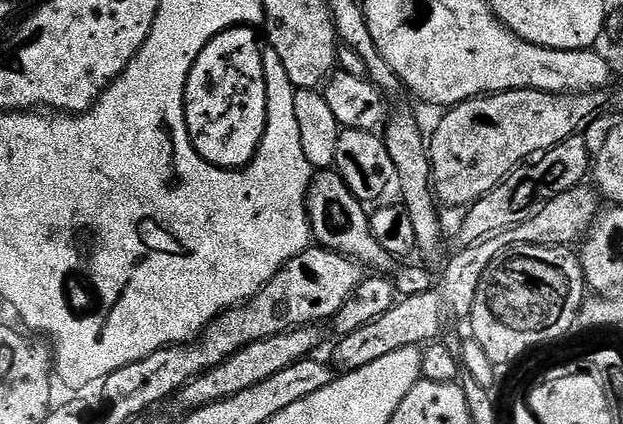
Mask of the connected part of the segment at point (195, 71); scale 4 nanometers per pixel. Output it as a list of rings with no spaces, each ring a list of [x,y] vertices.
[[[231,31],[207,47],[189,73],[188,122],[198,155],[214,167],[246,167],[264,136],[265,56],[250,31]]]

